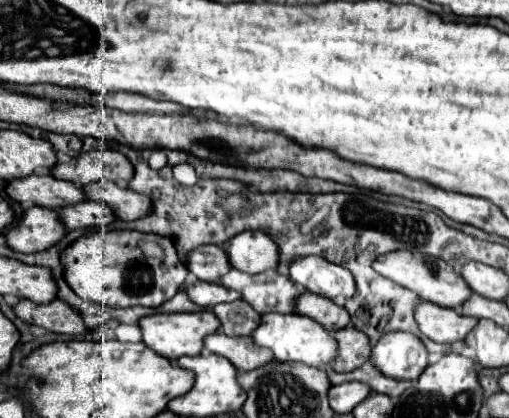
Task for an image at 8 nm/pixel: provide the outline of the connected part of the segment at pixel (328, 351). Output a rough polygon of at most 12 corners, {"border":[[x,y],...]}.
{"border":[[265,313],[253,339],[277,361],[323,367],[335,337],[311,317]]}

